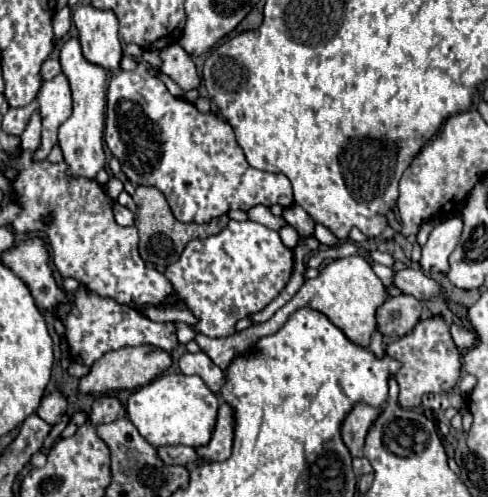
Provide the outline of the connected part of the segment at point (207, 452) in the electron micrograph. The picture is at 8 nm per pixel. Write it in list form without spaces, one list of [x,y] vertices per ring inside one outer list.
[[[221,403],[211,441],[203,447],[195,447],[195,453],[203,461],[223,461],[227,459],[227,455],[231,455],[231,439],[233,439],[231,407],[227,407],[227,403]]]

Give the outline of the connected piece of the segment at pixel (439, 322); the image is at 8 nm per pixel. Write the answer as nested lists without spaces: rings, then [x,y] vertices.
[[[429,317],[419,321],[417,327],[407,333],[403,339],[393,341],[385,349],[393,359],[399,359],[403,367],[397,371],[395,379],[399,385],[399,405],[405,409],[413,409],[421,405],[421,397],[425,393],[447,393],[455,387],[461,373],[461,355],[457,345],[451,339],[449,325],[441,317]]]

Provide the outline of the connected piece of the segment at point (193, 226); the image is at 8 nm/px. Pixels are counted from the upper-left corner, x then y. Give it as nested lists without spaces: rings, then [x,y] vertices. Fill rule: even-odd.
[[[139,185],[135,195],[133,195],[135,203],[137,203],[137,211],[135,211],[135,227],[139,229],[139,253],[143,257],[143,261],[147,263],[153,263],[155,269],[163,271],[167,265],[175,263],[175,259],[179,259],[183,247],[191,241],[191,239],[197,239],[197,237],[203,237],[203,235],[213,235],[213,233],[219,233],[219,223],[217,219],[213,219],[211,223],[181,223],[173,217],[171,209],[169,209],[169,203],[165,199],[165,195],[157,189],[157,187],[145,187],[145,185]]]

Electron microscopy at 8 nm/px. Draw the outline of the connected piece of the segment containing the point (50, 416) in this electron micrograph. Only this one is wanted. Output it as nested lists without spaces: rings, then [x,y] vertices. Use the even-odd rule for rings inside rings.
[[[51,393],[51,395],[43,397],[43,401],[37,409],[37,415],[49,425],[57,425],[61,421],[61,417],[65,415],[65,411],[67,411],[67,399],[59,393]]]

